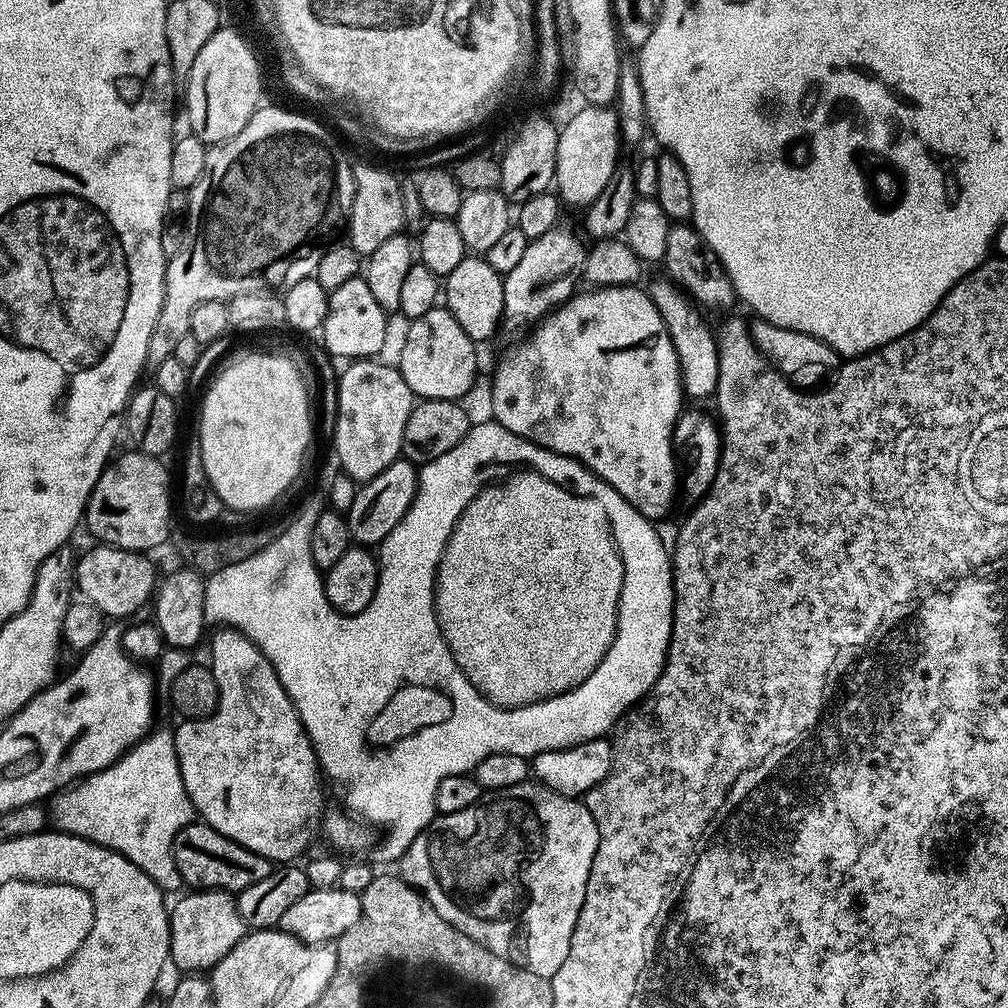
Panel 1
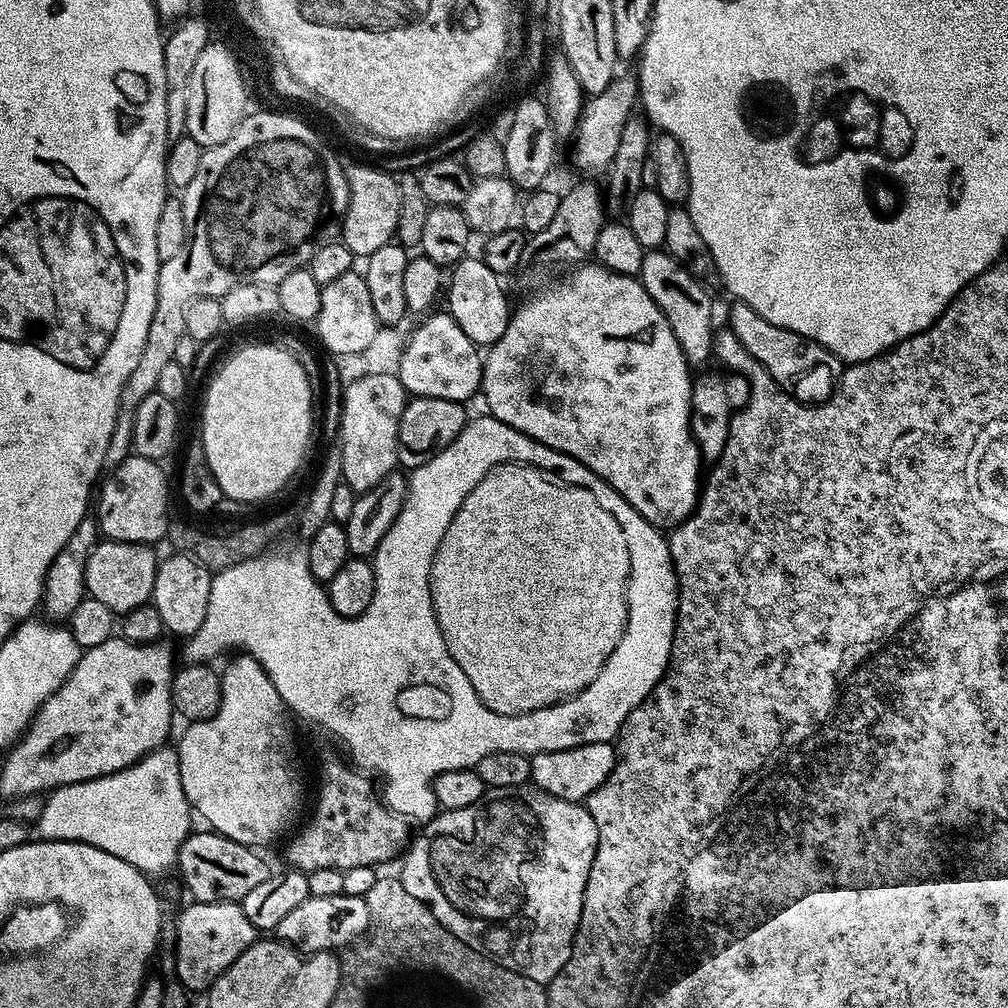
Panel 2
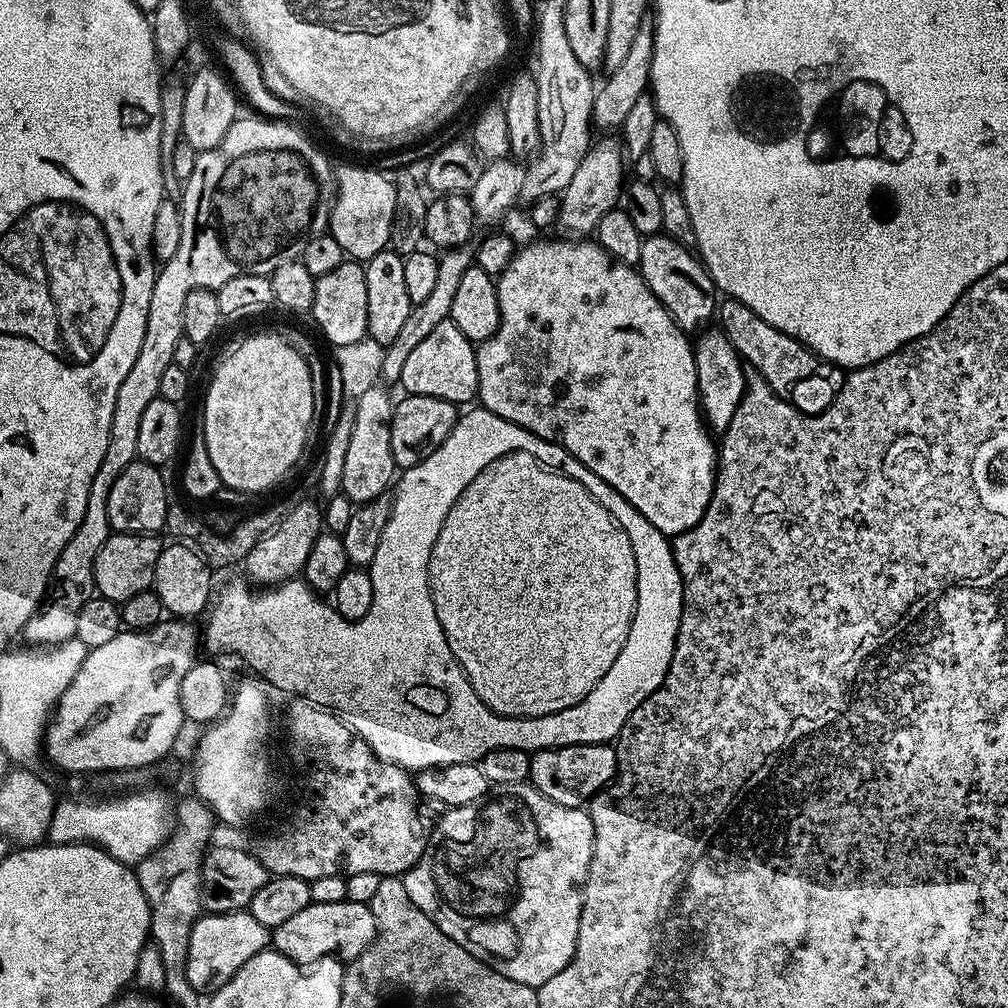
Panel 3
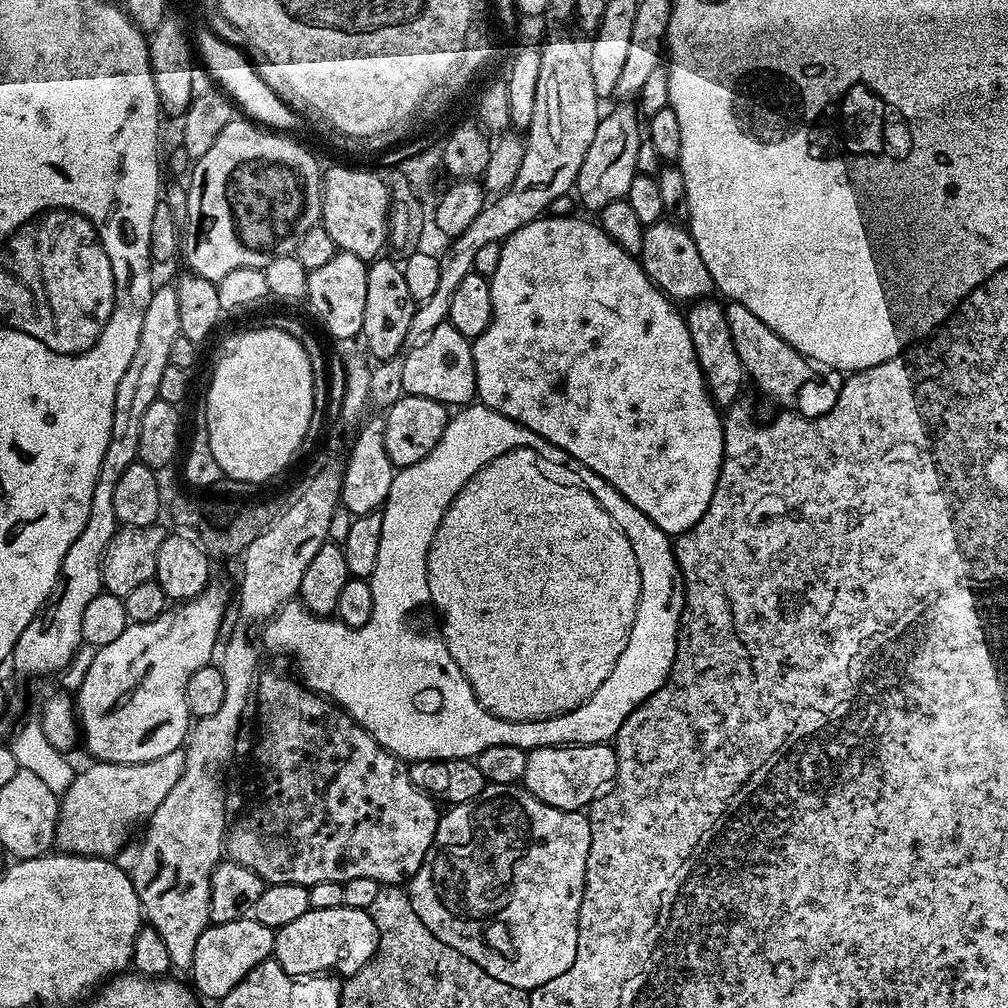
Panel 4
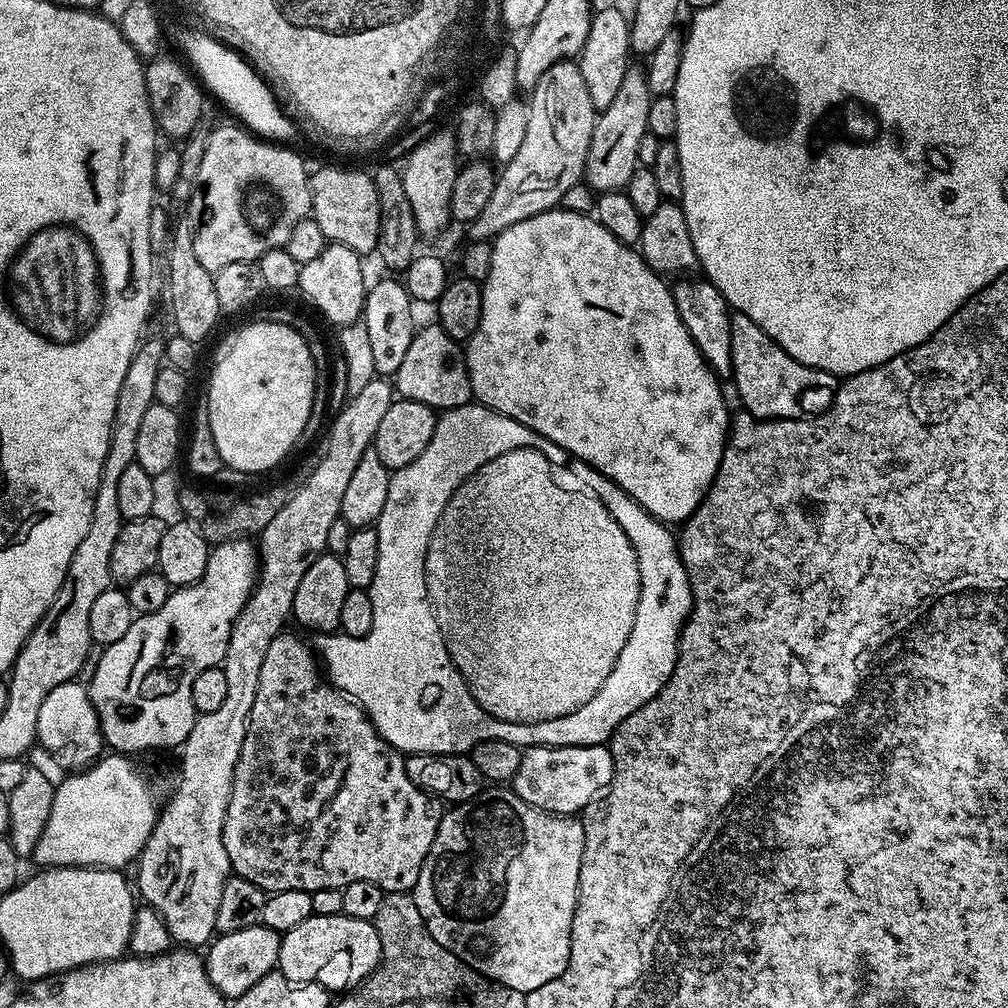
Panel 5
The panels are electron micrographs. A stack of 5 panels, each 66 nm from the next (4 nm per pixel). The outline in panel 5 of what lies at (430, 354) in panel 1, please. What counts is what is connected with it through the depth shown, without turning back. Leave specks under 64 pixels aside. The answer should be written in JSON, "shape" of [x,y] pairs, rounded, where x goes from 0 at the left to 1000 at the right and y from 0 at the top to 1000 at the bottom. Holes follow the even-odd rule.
{"shape":[[[429,319],[426,325],[421,325],[418,329],[416,326],[410,332],[407,347],[403,347],[403,355],[399,355],[399,363],[395,363],[391,374],[392,388],[402,397],[419,399],[434,407],[457,405],[469,396],[464,360],[460,357],[460,351],[461,346],[458,344],[457,338],[451,337],[446,331],[442,331],[442,327],[437,324],[436,320]]]}

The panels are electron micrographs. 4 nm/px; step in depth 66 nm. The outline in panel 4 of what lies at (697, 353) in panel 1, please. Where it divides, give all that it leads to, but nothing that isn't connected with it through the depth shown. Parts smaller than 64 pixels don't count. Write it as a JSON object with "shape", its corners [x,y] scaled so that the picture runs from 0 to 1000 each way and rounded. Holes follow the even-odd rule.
{"shape":[[[656,216],[642,223],[633,257],[643,275],[668,300],[689,300],[707,293],[708,283],[704,268],[700,268],[700,260],[696,260],[696,252],[692,252],[692,244],[687,231],[678,221],[666,216]]]}

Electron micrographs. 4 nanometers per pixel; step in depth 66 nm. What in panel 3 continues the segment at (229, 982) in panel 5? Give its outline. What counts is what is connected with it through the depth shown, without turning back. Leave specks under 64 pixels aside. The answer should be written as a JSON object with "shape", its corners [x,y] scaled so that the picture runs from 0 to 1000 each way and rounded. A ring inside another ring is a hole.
{"shape":[[[249,904],[208,905],[199,907],[188,923],[188,938],[185,946],[185,970],[193,984],[209,986],[215,984],[240,958],[252,950],[252,946],[263,943],[268,937],[268,923],[252,911]]]}

